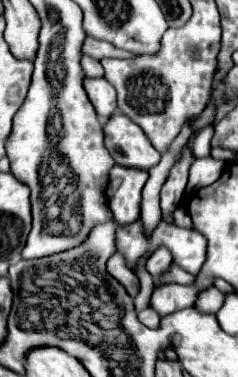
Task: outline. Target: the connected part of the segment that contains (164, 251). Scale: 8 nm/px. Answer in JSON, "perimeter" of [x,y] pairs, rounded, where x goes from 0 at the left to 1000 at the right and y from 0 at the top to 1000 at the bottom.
{"perimeter":[[[668,655],[618,692],[618,714],[643,735],[660,735],[660,724],[685,724],[685,714],[702,714],[702,703],[727,692],[718,671],[702,655]]]}

